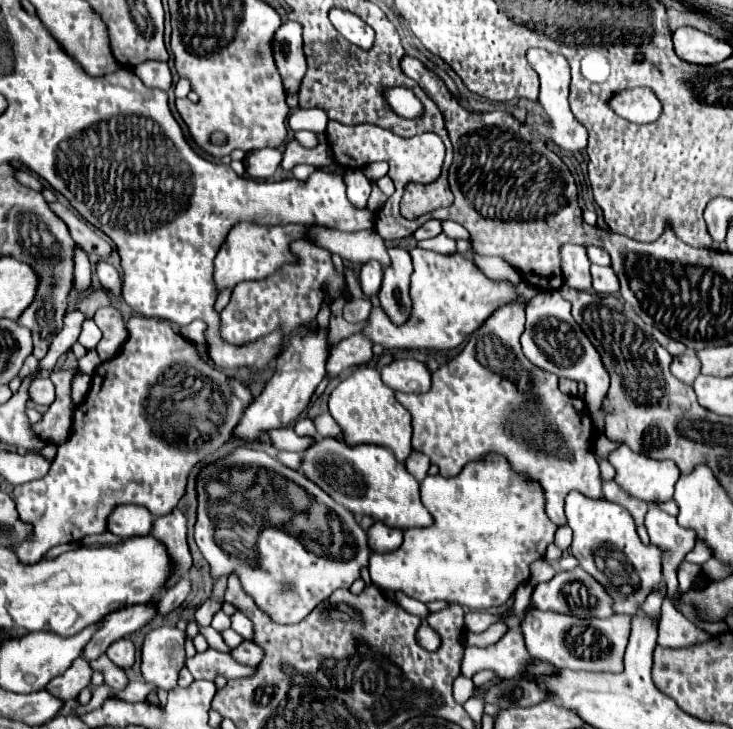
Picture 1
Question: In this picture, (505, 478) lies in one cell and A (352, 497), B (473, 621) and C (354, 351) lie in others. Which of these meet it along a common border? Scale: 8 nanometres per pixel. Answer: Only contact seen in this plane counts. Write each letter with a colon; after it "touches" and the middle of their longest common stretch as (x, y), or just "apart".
A: touches (425, 508)
B: touches (482, 610)
C: apart

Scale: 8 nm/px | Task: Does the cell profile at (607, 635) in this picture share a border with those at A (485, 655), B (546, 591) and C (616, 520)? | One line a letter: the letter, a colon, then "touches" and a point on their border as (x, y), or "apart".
A: touches (524, 644)
B: touches (570, 614)
C: touches (623, 613)

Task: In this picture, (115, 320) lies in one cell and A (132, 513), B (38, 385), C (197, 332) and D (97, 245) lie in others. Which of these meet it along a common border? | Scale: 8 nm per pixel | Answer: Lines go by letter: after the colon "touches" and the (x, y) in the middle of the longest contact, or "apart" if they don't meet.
A: apart
B: apart
C: apart
D: apart

